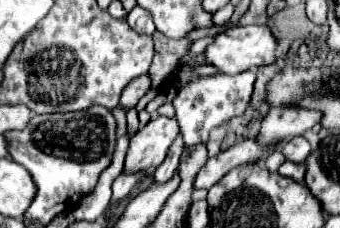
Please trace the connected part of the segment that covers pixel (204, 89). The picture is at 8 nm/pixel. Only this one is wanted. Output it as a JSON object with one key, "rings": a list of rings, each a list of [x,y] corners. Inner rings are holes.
{"rings":[[[247,70],[237,76],[215,74],[207,78],[197,78],[191,84],[187,84],[187,88],[181,88],[173,100],[173,106],[177,110],[177,122],[181,126],[185,146],[191,150],[197,144],[207,144],[213,128],[229,122],[235,116],[241,116],[251,100],[253,84],[255,84],[255,72]]]}

